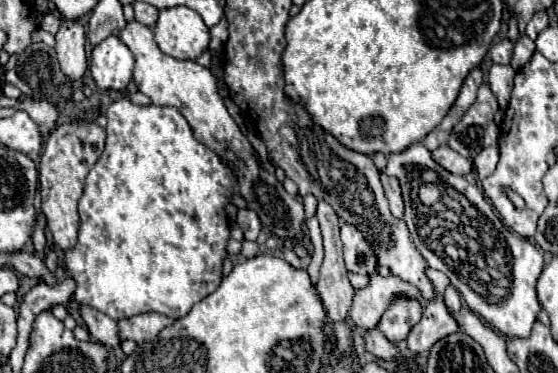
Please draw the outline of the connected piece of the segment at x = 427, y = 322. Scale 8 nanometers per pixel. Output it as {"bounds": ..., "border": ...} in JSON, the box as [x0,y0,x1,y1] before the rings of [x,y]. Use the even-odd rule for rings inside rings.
{"bounds":[407,268,459,354],"border":[[[429,268],[429,278],[433,280],[433,284],[437,284],[437,300],[425,304],[423,318],[411,328],[407,336],[407,348],[415,354],[427,352],[437,340],[453,332],[459,332],[457,322],[453,320],[453,316],[449,316],[447,306],[443,304],[443,292],[449,286],[449,278],[443,272],[431,268]]]}

